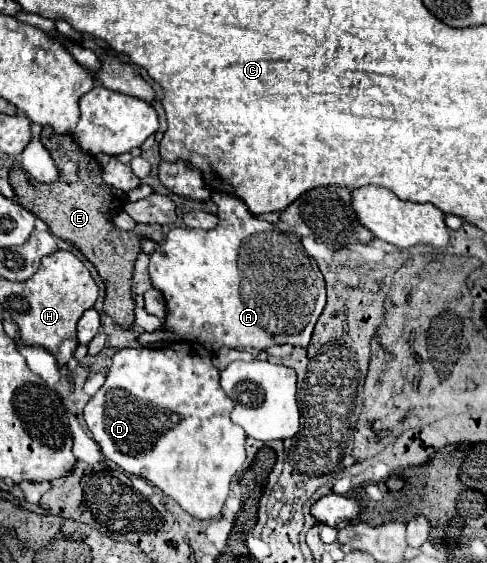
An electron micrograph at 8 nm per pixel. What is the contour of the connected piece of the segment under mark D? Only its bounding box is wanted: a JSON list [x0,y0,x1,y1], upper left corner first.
[84,342,246,518]

